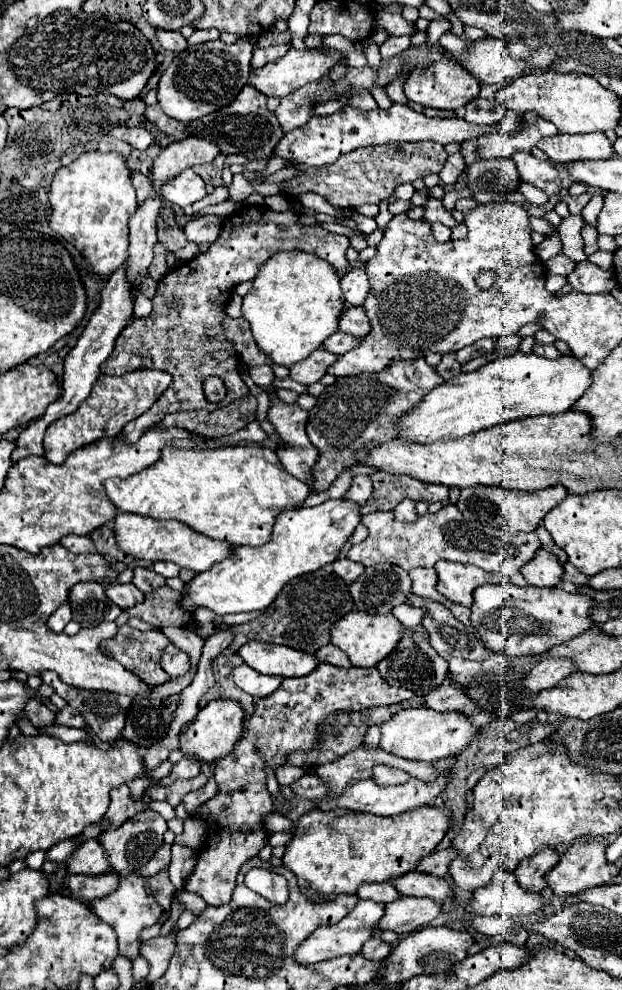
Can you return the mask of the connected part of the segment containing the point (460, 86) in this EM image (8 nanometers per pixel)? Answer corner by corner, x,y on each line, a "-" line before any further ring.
449,60
433,64
429,76
413,76
413,80
405,82
405,96
411,102
437,110
463,108
479,96
479,90
481,84
469,72
457,68
457,64
449,64

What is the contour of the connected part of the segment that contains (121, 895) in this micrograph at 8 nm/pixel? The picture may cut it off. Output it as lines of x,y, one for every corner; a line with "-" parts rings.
135,872
123,876
119,880
119,886
111,894
107,894
103,900
95,900
93,904
89,904
89,908
115,930
119,942
119,954
129,960
135,960
139,956
139,932
147,926
153,926
163,912
161,906
155,902
155,898
149,894
147,880

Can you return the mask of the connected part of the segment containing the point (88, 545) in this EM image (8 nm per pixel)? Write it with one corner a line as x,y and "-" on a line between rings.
63,536
59,540
59,544
63,548
67,548
73,554
89,554
89,552
97,552
91,538
89,536

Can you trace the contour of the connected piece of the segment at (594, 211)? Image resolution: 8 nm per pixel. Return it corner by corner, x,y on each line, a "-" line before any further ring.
593,196
591,200
589,200
589,204
583,208
583,218
591,224
591,226
595,226
597,224
597,216
599,216
599,212
601,212
601,208
603,208
603,196

